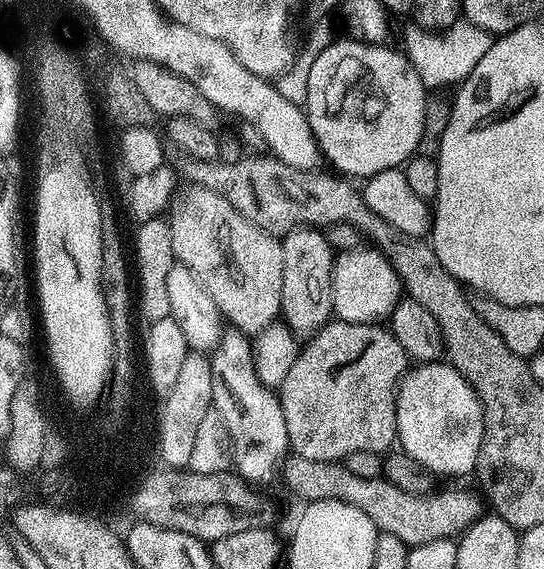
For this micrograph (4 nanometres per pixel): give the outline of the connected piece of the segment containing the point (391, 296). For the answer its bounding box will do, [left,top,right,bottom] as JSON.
[333,246,403,324]

